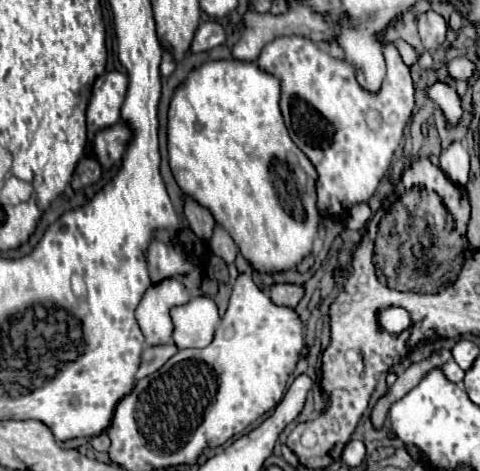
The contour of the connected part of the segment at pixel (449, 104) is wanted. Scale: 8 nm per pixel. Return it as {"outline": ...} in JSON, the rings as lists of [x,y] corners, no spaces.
{"outline":[[[435,83],[433,87],[427,89],[427,93],[429,93],[429,97],[433,101],[437,101],[437,105],[445,113],[449,125],[459,123],[459,119],[461,119],[461,99],[455,95],[455,87],[453,85]]]}

